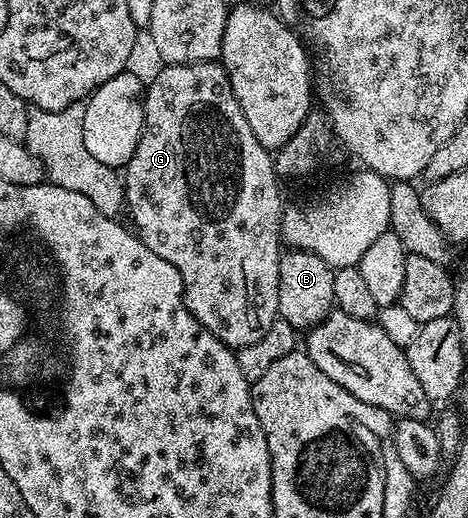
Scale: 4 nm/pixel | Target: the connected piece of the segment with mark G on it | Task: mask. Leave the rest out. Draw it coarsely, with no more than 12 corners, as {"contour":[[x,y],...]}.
{"contour":[[169,63],[131,226],[228,347],[278,317],[281,180],[223,63]]}

